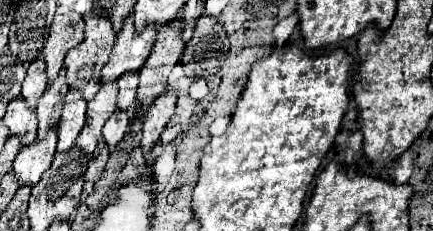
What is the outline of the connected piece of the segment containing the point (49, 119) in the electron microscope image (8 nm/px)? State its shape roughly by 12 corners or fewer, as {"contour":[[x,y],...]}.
{"contour":[[65,73],[49,83],[37,103],[39,131],[47,135],[61,117],[69,87]]}

